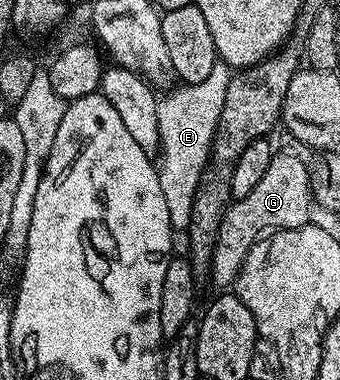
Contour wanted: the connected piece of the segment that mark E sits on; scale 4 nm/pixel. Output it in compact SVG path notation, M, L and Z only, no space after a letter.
M218 62L212 68L211 75L203 78L203 82L181 84L165 94L170 96L162 95L158 99L157 114L161 146L155 167L159 186L163 190L163 198L167 202L167 214L171 214L174 229L188 229L191 222L195 194L205 176L205 169L211 163L215 130L219 122L219 114L223 110L223 98L227 98L227 86L233 75L228 64Z

